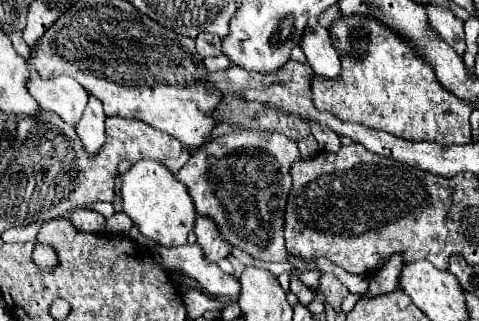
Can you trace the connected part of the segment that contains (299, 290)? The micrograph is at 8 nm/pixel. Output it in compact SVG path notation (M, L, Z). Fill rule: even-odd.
M292 277L290 279L290 291L300 299L300 303L302 305L308 305L312 299L314 299L314 289L310 289L310 287L306 287L304 283L300 283L296 277Z

